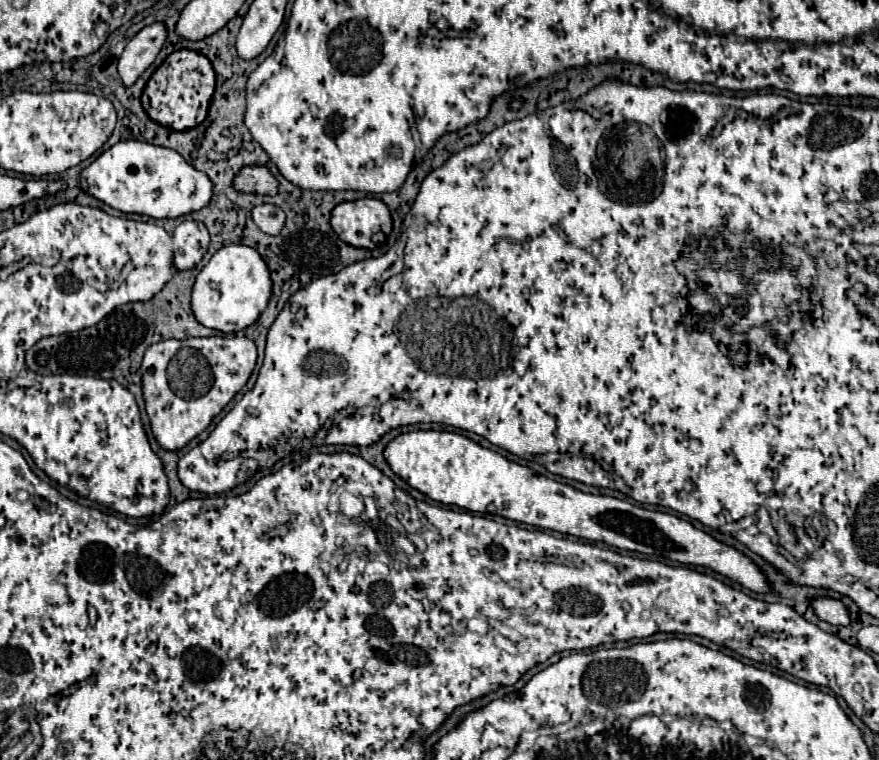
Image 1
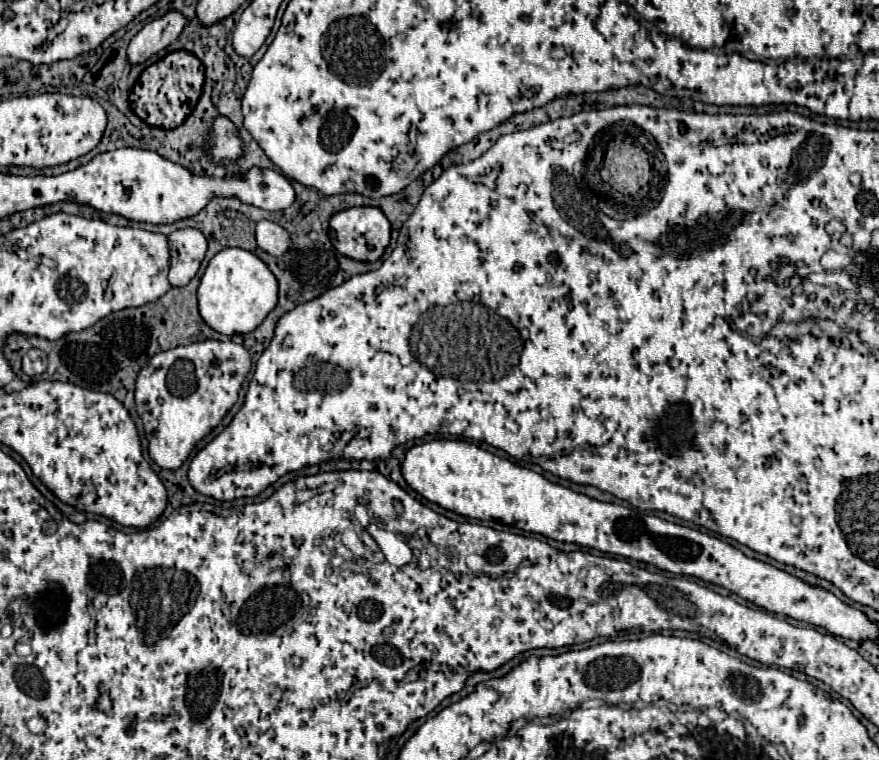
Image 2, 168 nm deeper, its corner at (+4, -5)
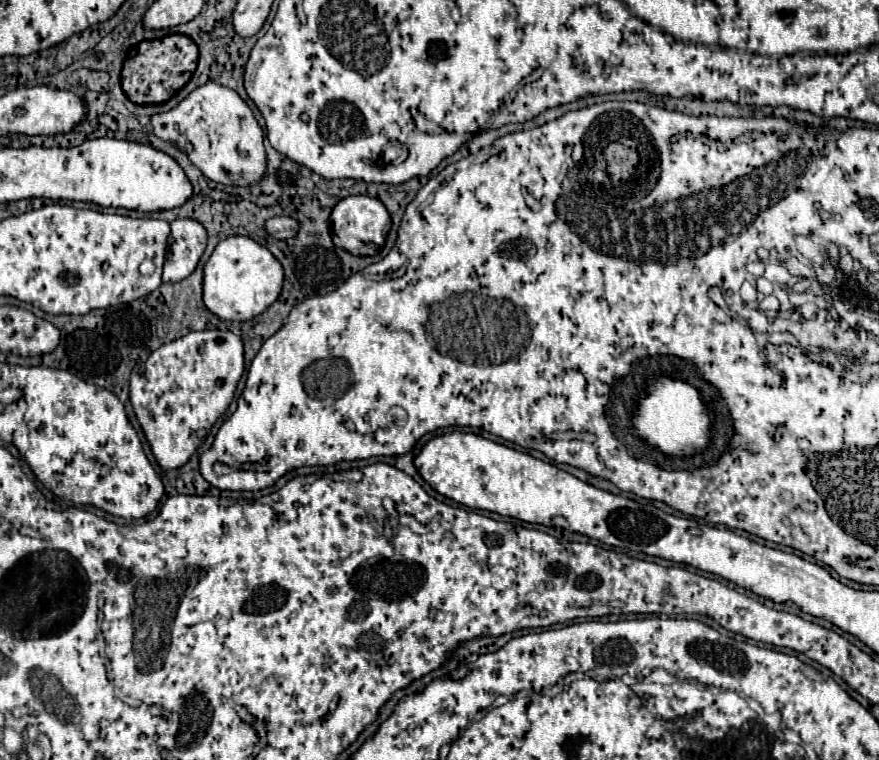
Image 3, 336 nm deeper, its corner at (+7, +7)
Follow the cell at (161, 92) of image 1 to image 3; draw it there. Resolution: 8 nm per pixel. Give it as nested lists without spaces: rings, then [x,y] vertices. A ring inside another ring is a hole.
[[[167,35],[153,41],[141,41],[135,55],[127,57],[121,71],[121,85],[125,95],[139,105],[163,103],[173,97],[193,75],[197,67],[197,45],[187,35]]]

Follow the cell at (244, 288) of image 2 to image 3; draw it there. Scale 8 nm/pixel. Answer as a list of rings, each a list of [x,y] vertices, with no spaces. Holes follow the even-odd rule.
[[[231,235],[215,247],[205,265],[203,301],[205,307],[225,321],[249,321],[271,307],[283,289],[283,265],[273,253],[251,237]]]

